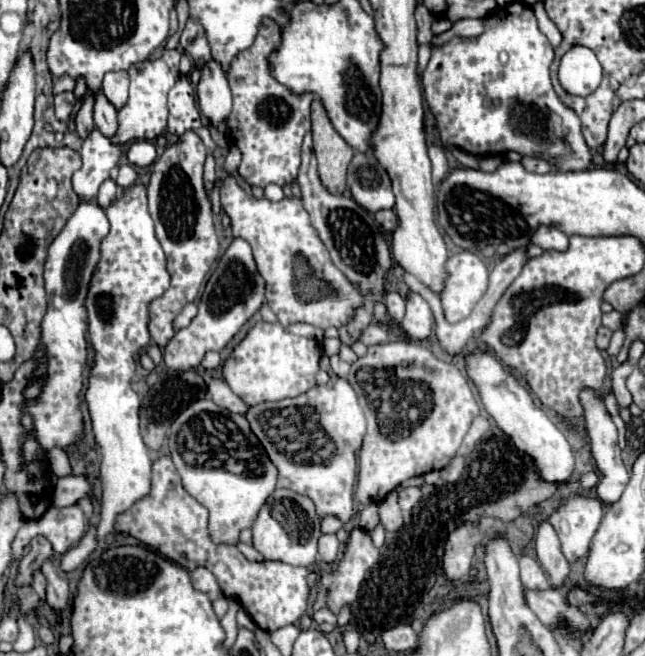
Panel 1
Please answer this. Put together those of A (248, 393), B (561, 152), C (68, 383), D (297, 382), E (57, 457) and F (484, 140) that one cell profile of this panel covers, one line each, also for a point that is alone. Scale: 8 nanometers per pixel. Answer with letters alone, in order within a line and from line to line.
A D
B F
C
E

